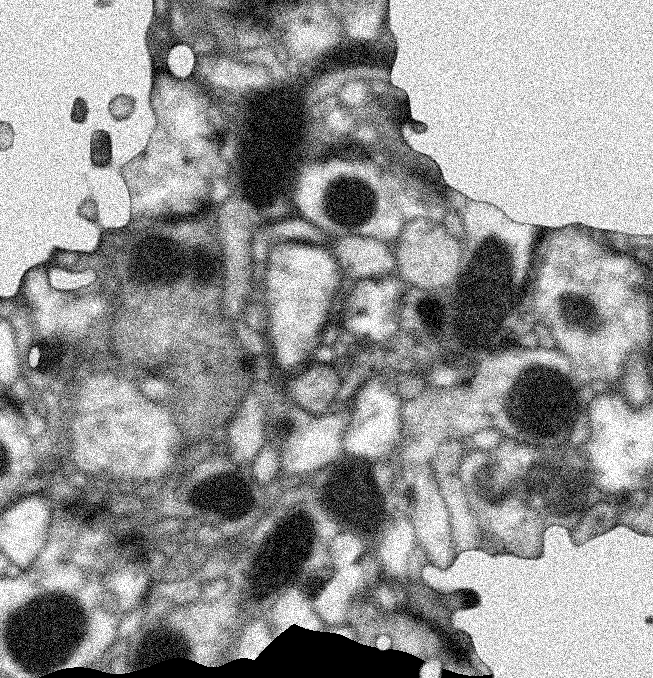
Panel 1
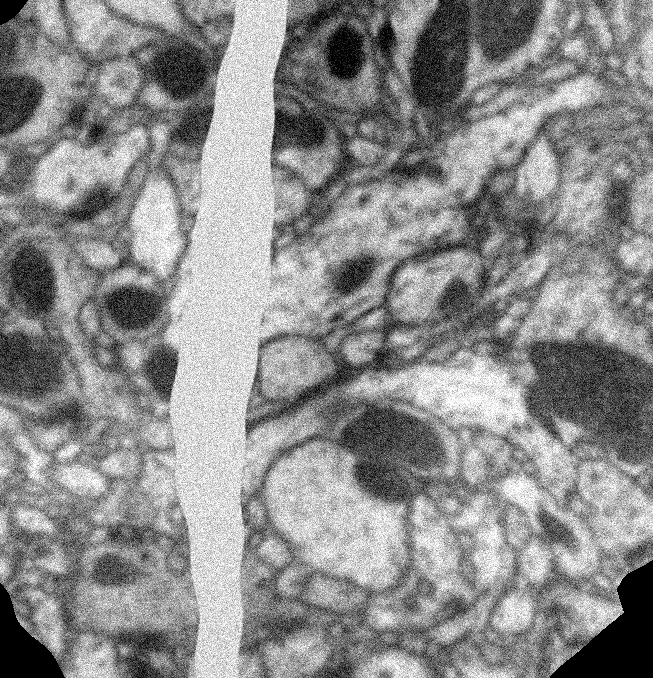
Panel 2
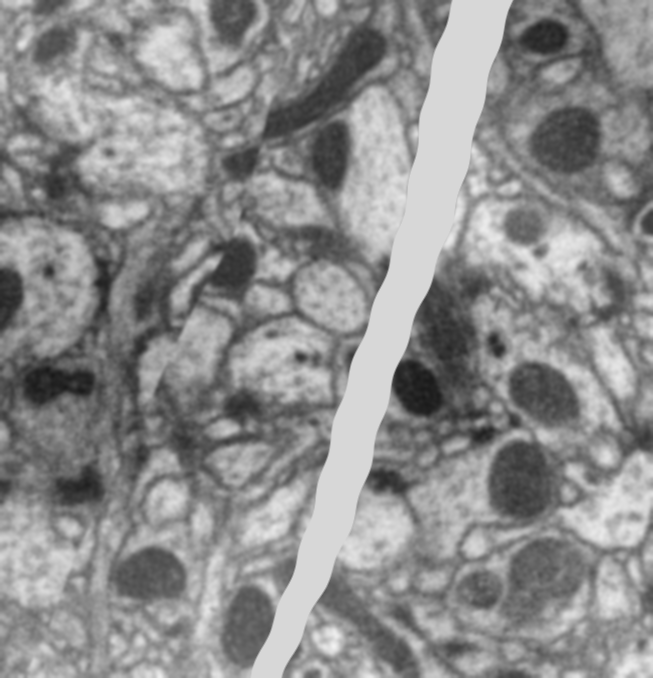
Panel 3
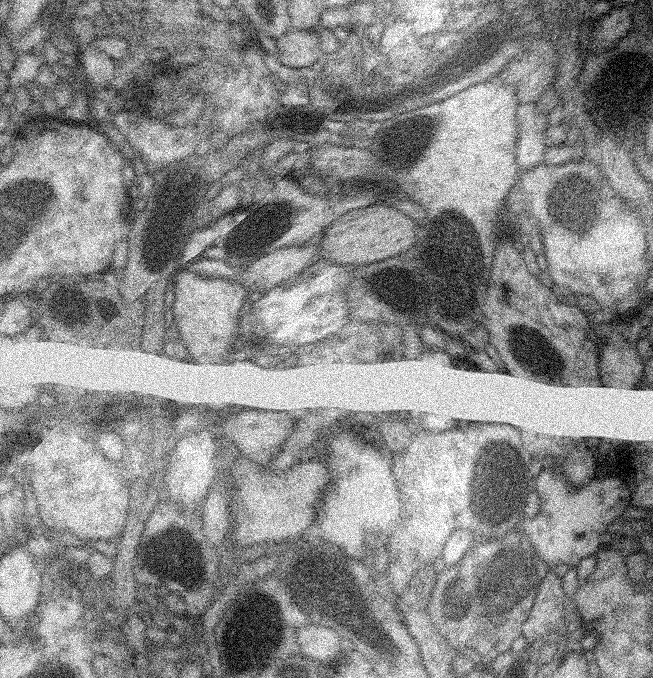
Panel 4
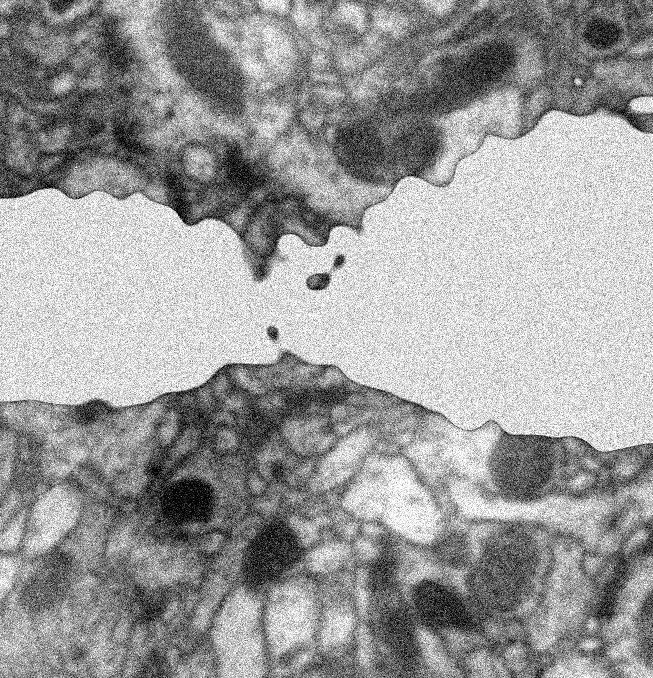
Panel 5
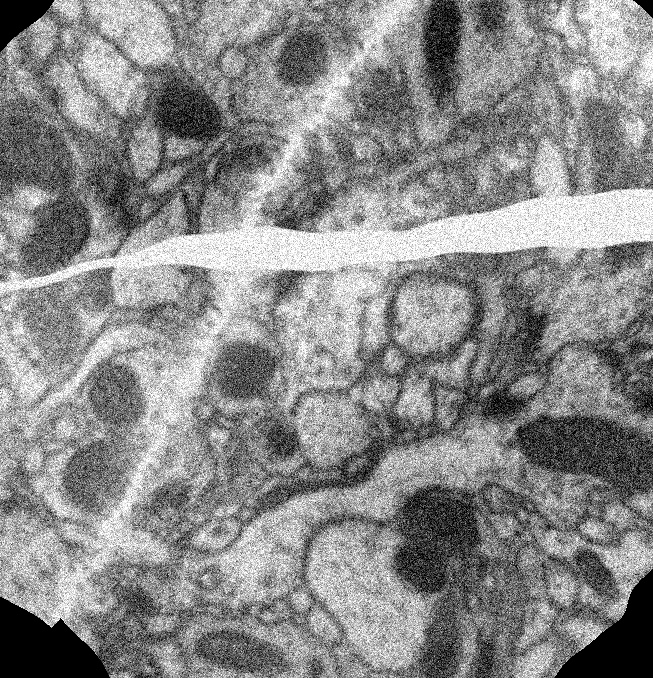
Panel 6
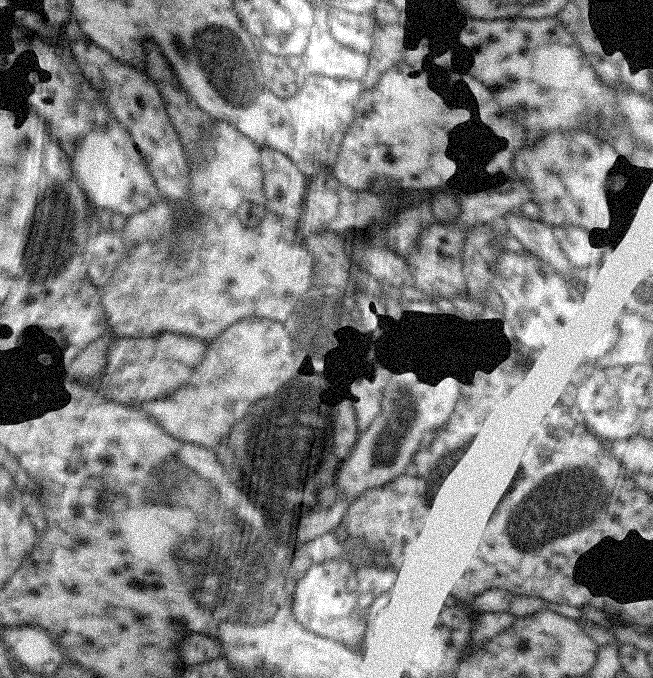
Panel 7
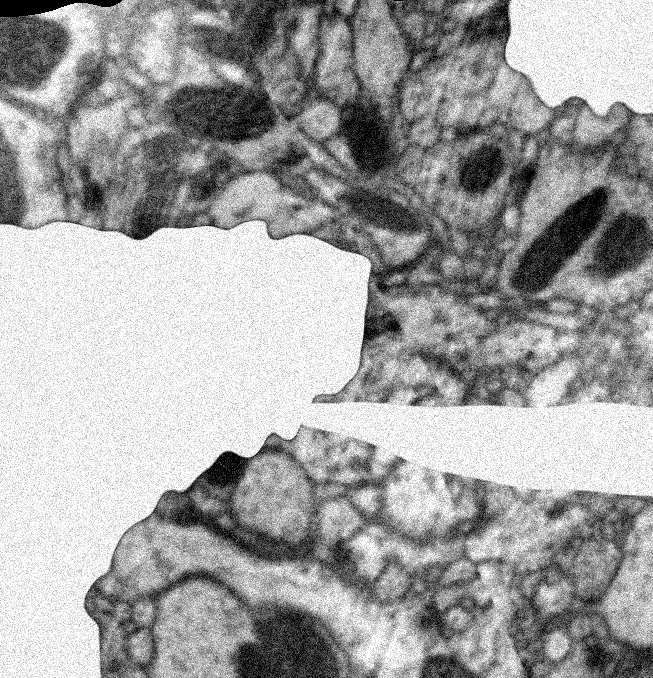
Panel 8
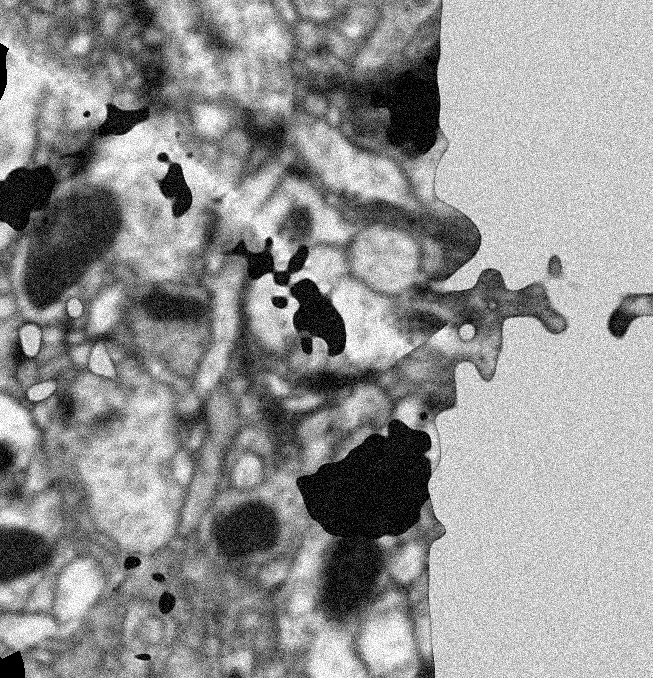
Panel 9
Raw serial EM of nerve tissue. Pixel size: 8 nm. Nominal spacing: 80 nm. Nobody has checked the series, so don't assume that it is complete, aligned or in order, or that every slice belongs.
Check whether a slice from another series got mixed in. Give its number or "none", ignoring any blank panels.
7

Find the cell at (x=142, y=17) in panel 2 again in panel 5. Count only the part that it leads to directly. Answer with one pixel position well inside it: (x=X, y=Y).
(x=241, y=662)

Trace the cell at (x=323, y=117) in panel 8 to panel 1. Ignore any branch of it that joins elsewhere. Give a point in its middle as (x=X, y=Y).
(x=346, y=552)

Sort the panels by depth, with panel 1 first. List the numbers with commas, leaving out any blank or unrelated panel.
1, 4, 3, 9, 5, 6, 8, 2

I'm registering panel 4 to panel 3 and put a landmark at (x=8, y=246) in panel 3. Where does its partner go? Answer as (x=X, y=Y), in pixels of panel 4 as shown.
(x=48, y=154)

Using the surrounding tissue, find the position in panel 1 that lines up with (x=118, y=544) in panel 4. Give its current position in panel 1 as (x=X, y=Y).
(x=155, y=483)

